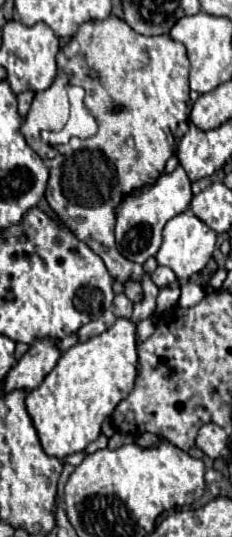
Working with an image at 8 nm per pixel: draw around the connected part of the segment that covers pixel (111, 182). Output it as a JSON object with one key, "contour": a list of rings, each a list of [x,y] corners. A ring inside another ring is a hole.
{"contour":[[[117,16],[91,20],[81,24],[77,34],[59,50],[57,82],[53,80],[47,90],[35,94],[35,104],[31,104],[29,114],[21,126],[21,134],[25,136],[27,144],[43,160],[47,158],[51,146],[43,146],[45,142],[41,140],[41,132],[59,132],[65,126],[69,118],[65,84],[77,84],[85,90],[85,106],[93,118],[97,118],[99,132],[97,136],[81,142],[81,146],[57,148],[57,154],[45,160],[49,168],[45,198],[49,206],[59,214],[61,222],[95,254],[101,256],[109,274],[117,282],[141,282],[143,266],[123,258],[115,246],[115,208],[125,194],[145,184],[153,184],[163,172],[165,162],[173,156],[173,134],[180,122],[188,120],[192,103],[189,97],[189,60],[185,46],[173,42],[169,36],[145,38]],[[91,70],[97,70],[99,78],[91,78]],[[87,156],[93,162],[97,158],[103,164],[85,164]]]}

